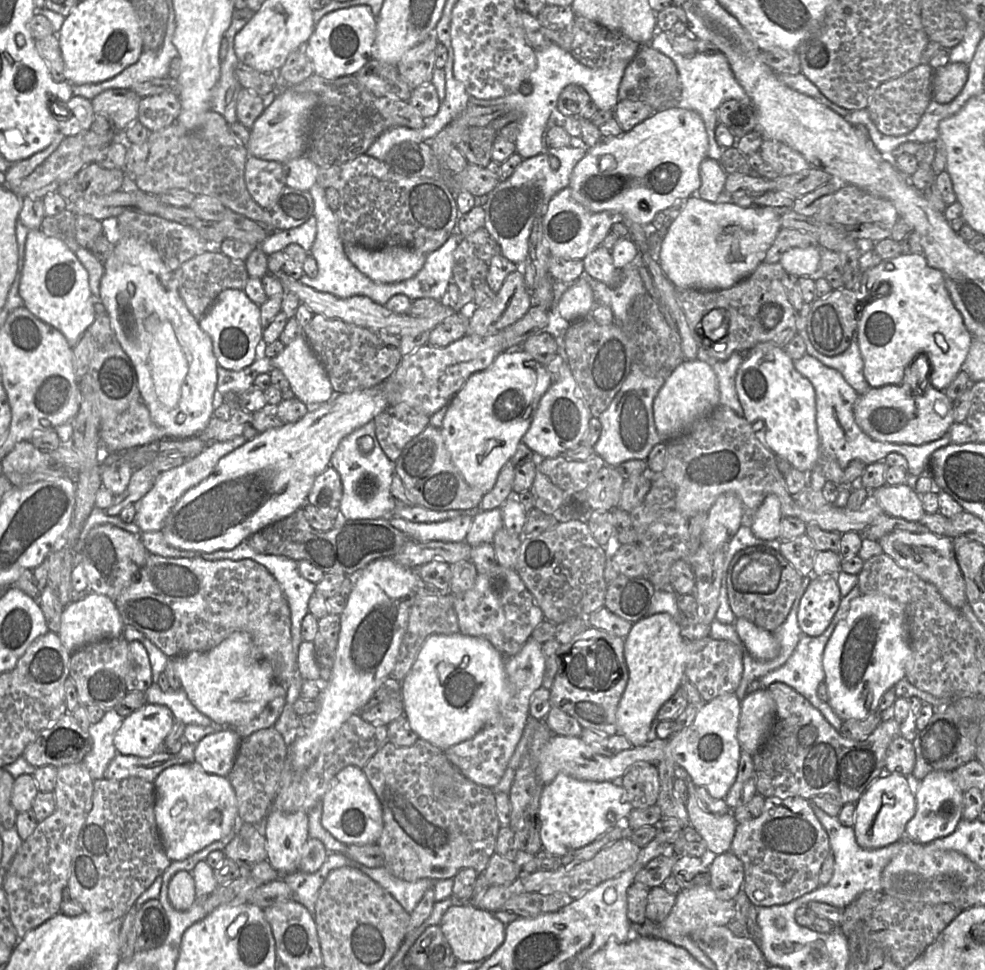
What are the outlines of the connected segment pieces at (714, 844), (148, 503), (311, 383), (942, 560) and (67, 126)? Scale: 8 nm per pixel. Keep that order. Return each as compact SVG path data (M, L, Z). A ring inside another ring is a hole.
M677 766L675 768L675 777L684 779L688 786L689 794L685 807L689 815L690 827L695 828L702 836L708 850L711 852L719 855L730 851L738 825L732 814L732 810L730 809L729 813L721 816L715 816L704 811L699 804L696 787L692 783L687 771Z
M241 435L230 440L211 443L202 453L188 458L182 465L160 472L152 488L142 499L134 503L136 507L134 522L139 526L141 532L160 531L171 509L179 499L189 489L204 481L213 472L220 458L239 448L247 441Z
M303 335L286 345L284 350L271 359L273 368L279 369L288 379L295 397L306 405L319 405L329 401L334 393L328 374Z
M895 531L884 535L878 542L884 554L890 556L900 567L934 585L952 607L960 609L967 603L965 581L955 558L952 539L930 532Z
M73 96L68 102L60 104L67 114L60 115L62 120L58 121L58 134L68 137L90 130L96 114L91 100Z

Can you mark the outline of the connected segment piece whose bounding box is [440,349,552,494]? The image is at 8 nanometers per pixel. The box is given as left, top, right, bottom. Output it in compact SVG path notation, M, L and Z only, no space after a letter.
M523 349L500 353L485 370L472 374L447 406L440 430L455 467L464 480L484 494L494 487L499 472L517 450L533 420L538 403L552 385L545 367Z

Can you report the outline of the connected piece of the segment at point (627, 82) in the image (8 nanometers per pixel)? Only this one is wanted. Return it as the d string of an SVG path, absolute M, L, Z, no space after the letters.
M642 45L624 70L618 97L619 100L643 102L649 105L653 112L658 112L678 106L681 91L678 70L673 60L650 45Z

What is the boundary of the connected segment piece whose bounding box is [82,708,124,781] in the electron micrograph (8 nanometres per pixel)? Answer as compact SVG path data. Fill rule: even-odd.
M110 708L99 722L91 724L88 729L91 748L82 762L93 781L104 778L108 765L117 754L113 740L123 719L114 708Z

